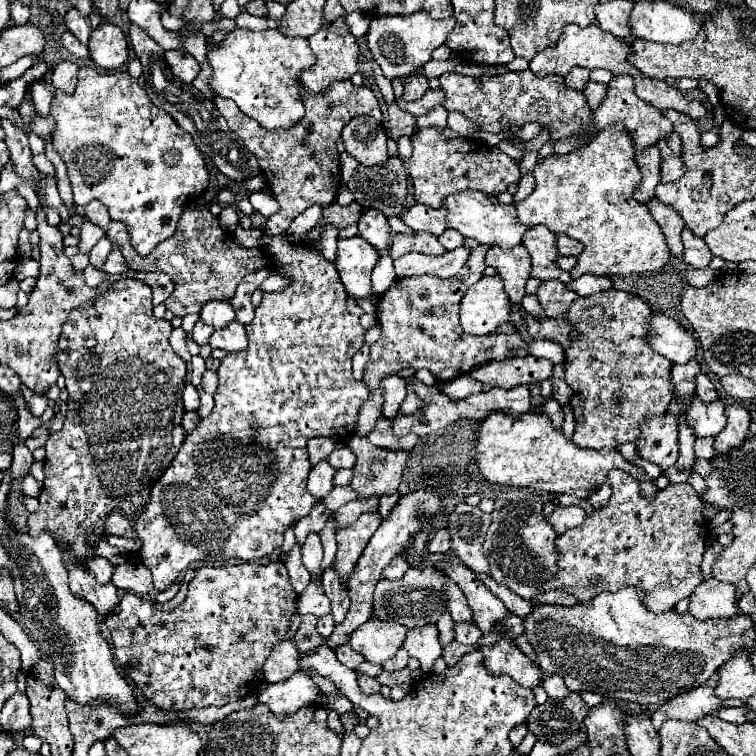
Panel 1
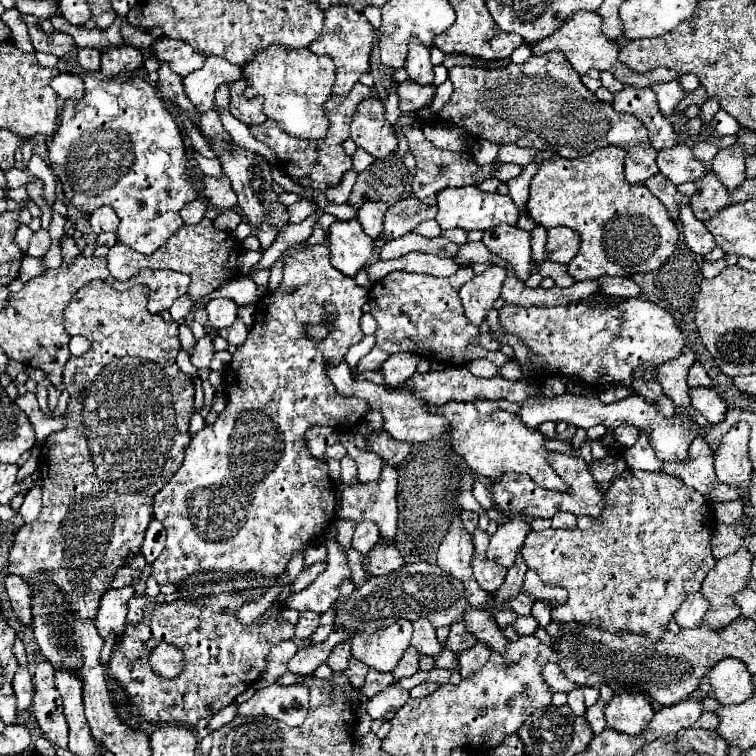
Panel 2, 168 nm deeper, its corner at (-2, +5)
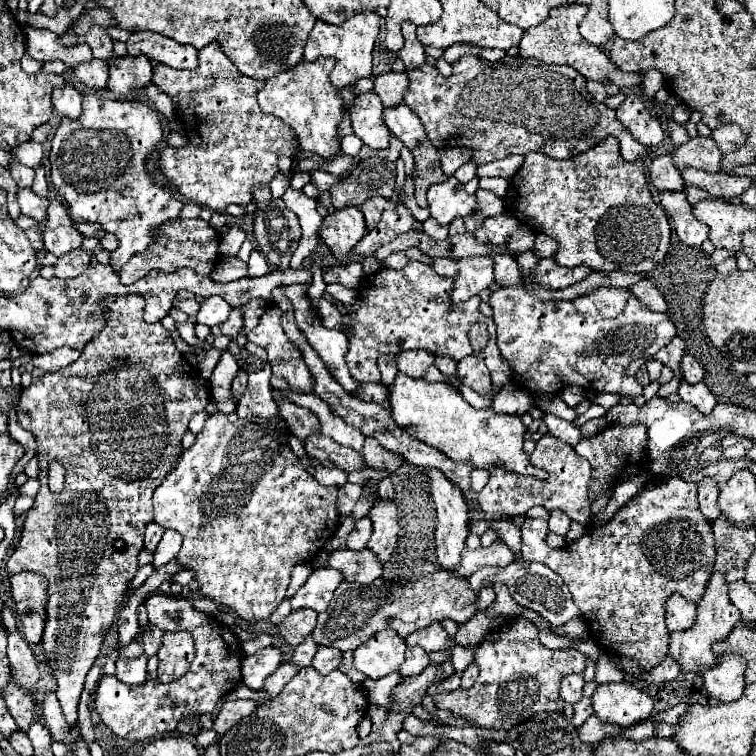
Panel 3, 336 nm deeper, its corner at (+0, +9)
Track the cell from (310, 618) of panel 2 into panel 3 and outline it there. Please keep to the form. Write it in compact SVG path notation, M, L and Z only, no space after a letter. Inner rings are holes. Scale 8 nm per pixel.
M298 609L292 611L282 623L280 623L280 635L290 645L300 645L308 633L316 627L316 613L312 609Z

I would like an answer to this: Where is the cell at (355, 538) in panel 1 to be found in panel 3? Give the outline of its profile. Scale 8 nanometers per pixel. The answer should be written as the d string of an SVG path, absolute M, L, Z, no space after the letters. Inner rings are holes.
M364 517L364 519L356 521L356 527L350 533L346 547L348 549L364 549L370 541L370 535L372 535L372 521L370 521L370 517Z

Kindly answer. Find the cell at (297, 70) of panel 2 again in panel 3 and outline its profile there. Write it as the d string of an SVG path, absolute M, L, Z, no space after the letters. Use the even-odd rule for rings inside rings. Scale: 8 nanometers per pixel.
M318 57L316 61L302 59L292 69L266 79L266 85L256 95L264 113L280 117L298 135L300 147L314 151L320 157L330 157L340 149L340 141L336 139L336 125L342 119L344 105L338 97L338 89L328 81L332 65L332 57Z

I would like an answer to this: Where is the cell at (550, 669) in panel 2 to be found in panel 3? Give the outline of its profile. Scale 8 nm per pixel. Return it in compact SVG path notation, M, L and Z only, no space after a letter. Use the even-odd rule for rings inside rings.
M572 673L564 677L564 681L560 681L560 697L566 703L576 703L582 697L582 687L584 687L584 677Z

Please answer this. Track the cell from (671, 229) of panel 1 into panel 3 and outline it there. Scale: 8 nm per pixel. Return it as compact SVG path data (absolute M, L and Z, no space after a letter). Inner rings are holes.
M668 155L652 159L650 181L658 191L684 191L684 179Z

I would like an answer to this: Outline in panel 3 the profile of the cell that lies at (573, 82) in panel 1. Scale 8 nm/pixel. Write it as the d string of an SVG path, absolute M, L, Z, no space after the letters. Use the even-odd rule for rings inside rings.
M588 81L588 91L590 91L592 97L594 97L596 101L600 101L600 103L604 103L606 97L608 97L608 93L606 93L606 89L604 89L604 81Z

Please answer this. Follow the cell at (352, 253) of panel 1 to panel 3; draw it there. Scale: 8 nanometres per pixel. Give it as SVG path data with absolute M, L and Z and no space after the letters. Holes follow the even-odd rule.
M346 207L324 217L320 235L322 241L330 247L332 255L340 263L344 263L350 257L350 251L356 247L356 243L366 235L366 231L368 229L362 211L356 207Z

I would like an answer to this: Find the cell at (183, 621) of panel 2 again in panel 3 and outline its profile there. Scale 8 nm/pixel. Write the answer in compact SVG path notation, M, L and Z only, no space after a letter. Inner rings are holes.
M150 595L146 599L148 623L138 629L134 641L142 641L142 633L148 627L160 627L162 631L188 631L196 643L196 657L190 671L172 685L164 685L157 679L158 658L149 657L147 662L147 680L144 685L124 685L114 675L102 675L96 689L96 711L102 721L122 739L150 739L162 733L176 729L184 713L206 715L212 713L222 695L230 693L236 685L242 683L242 655L240 641L236 635L222 625L213 615L196 611L188 599L180 595Z

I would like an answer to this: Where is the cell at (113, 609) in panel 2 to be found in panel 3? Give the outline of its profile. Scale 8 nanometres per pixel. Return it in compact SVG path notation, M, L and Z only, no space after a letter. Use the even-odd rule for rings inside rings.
M142 655L142 661L118 657L116 659L116 677L124 683L144 683L146 681L146 661L148 661L146 655Z

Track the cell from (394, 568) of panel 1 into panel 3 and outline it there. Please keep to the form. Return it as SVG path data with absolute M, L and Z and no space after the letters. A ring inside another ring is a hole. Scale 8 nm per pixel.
M336 549L330 553L328 567L340 569L346 581L358 581L362 585L370 585L384 571L384 565L380 565L378 557L374 557L370 549L362 551Z

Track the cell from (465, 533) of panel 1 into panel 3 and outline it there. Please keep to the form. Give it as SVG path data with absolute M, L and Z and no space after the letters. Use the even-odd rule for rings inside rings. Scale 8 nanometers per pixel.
M516 561L510 563L506 567L484 567L478 569L470 579L472 591L478 593L482 587L486 587L488 583L504 583L512 595L512 599L528 609L534 609L536 613L540 613L546 621L550 621L552 627L560 627L564 625L568 619L580 617L578 607L572 603L572 595L568 591L568 587L564 585L564 581L546 565L542 563L530 563L530 561Z

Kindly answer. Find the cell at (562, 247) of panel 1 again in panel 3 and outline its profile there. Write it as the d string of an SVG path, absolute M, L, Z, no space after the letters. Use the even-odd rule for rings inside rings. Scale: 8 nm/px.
M538 233L532 251L538 257L554 257L554 253L556 253L556 241L552 241L552 237L548 237L544 233Z

